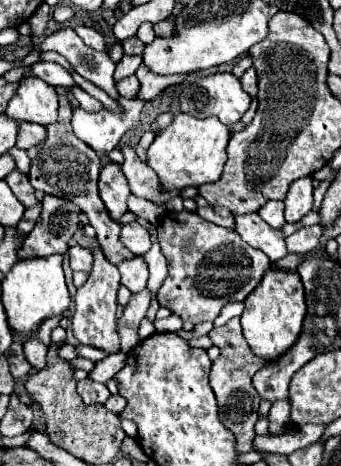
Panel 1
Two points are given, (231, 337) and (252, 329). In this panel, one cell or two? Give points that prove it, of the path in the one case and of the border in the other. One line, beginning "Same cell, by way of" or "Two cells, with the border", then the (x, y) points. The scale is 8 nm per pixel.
Two cells, with the border (240, 317), (242, 332), (246, 342), (249, 344), (251, 351), (257, 357), (264, 359), (266, 364)

